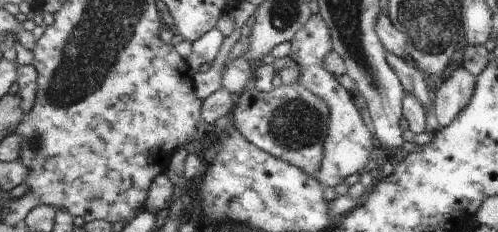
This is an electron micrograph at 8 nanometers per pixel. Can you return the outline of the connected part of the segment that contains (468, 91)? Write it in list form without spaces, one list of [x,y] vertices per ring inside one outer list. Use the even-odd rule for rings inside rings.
[[[462,65],[452,70],[451,75],[442,82],[442,85],[435,92],[434,105],[436,108],[434,108],[434,112],[436,112],[436,118],[443,128],[450,126],[456,120],[458,114],[470,104],[476,90],[476,81],[477,77],[470,74]]]

